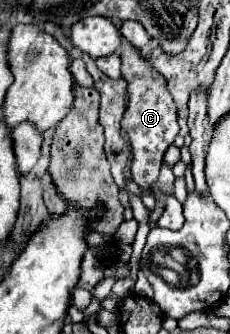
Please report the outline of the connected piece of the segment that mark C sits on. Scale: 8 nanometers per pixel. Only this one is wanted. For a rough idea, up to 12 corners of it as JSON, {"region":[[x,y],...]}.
{"region":[[124,38],[122,130],[142,192],[180,132],[168,80]]}

